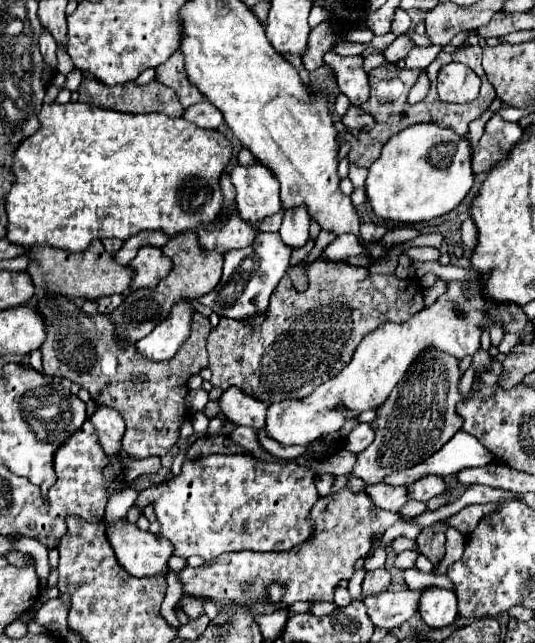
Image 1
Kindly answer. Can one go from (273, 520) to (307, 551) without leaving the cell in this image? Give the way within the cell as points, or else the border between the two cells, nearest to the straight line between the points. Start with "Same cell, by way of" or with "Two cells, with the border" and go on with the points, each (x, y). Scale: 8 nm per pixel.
Two cells, with the border (267, 552), (286, 553), (310, 538), (314, 527), (311, 525), (309, 515)

